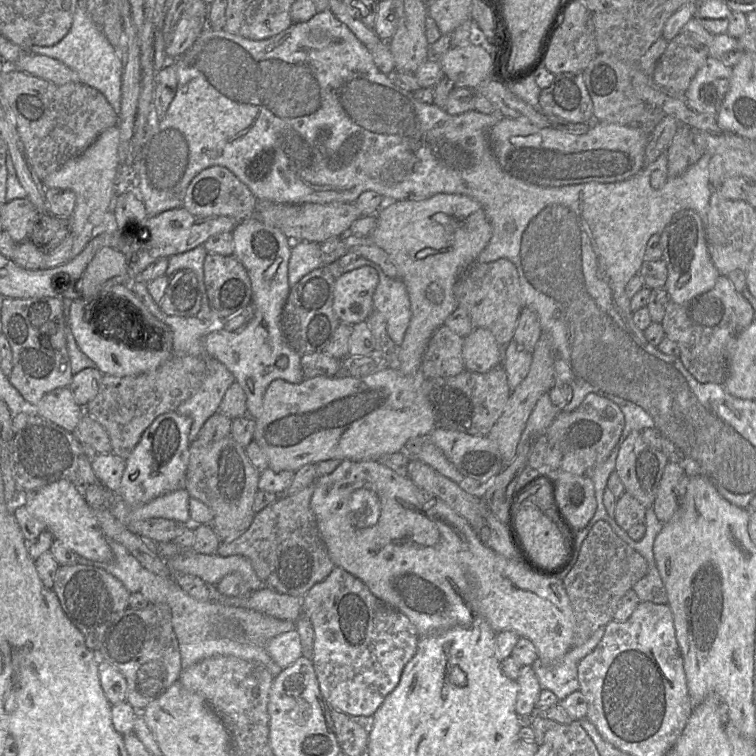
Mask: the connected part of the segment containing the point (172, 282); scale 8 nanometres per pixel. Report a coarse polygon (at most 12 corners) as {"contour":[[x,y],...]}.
{"contour":[[196,275],[168,276],[159,304],[169,316],[197,316],[202,305]]}

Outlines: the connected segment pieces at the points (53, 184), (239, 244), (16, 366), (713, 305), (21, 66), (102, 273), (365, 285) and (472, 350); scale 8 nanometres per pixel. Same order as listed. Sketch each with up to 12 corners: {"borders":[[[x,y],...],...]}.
{"borders":[[[119,128],[42,181],[76,195],[71,259],[114,214]],[[254,216],[231,233],[254,316],[213,327],[208,356],[233,374],[247,415],[272,381],[304,380],[281,329],[291,248]],[[2,298],[9,381],[35,407],[69,387],[63,300]],[[728,277],[661,325],[698,382],[723,384],[754,312]],[[30,51],[14,68],[57,85],[80,82],[61,61]],[[100,249],[77,284],[96,298],[111,279],[127,274],[125,255]],[[377,271],[343,273],[334,283],[333,310],[357,324],[374,310]],[[490,330],[464,337],[465,369],[486,373],[502,364],[502,349]]]}

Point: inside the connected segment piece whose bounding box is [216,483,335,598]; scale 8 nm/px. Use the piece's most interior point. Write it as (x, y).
(283, 543)

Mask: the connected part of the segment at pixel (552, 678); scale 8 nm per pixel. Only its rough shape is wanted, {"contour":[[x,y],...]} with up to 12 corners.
{"contour":[[598,628],[562,658],[531,664],[541,689],[559,701],[580,690],[577,667],[605,634]]}

